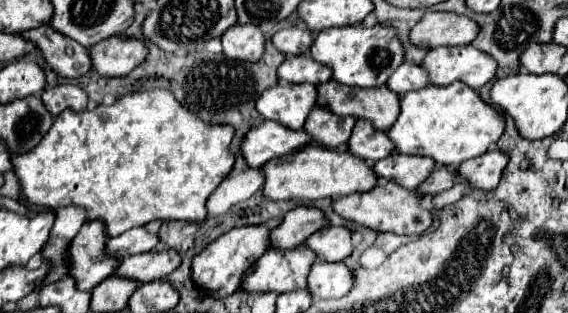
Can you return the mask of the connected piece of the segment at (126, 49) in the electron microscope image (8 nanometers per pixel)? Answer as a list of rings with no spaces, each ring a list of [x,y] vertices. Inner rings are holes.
[[[108,37],[98,45],[90,47],[92,69],[100,77],[124,77],[146,57],[148,49],[142,39],[130,37]]]

